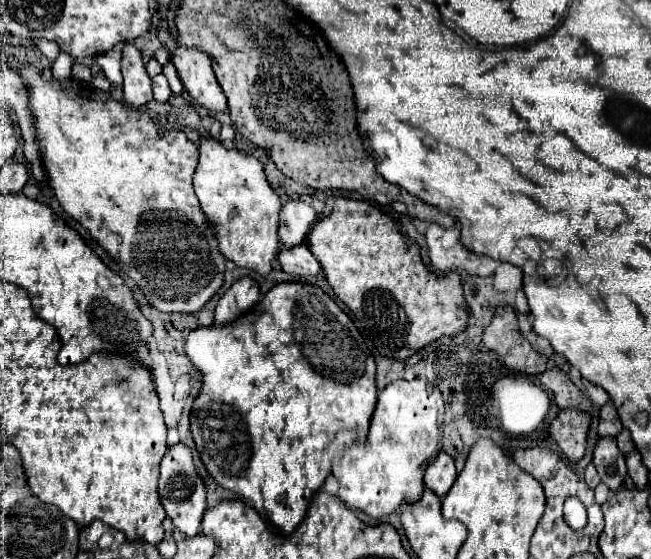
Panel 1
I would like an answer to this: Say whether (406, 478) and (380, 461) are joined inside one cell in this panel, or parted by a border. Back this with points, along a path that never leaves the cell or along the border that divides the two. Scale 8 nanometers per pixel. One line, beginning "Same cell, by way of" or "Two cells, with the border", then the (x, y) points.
Same cell, by way of (399, 468)

